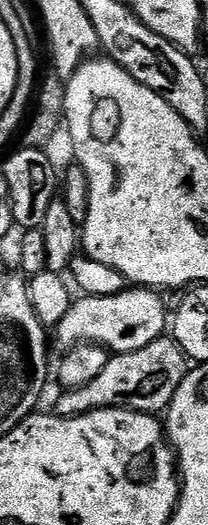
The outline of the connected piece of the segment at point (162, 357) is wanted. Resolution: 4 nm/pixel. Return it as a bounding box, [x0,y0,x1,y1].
[54,338,190,416]

